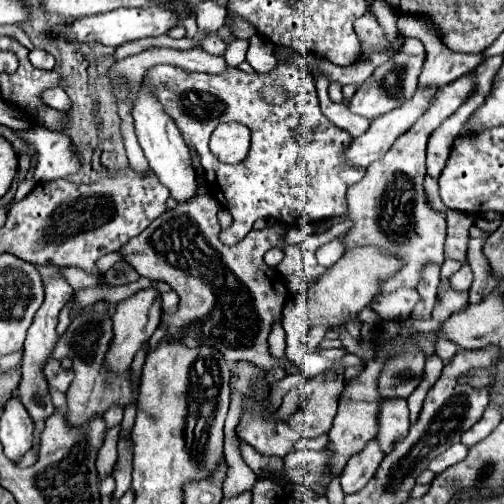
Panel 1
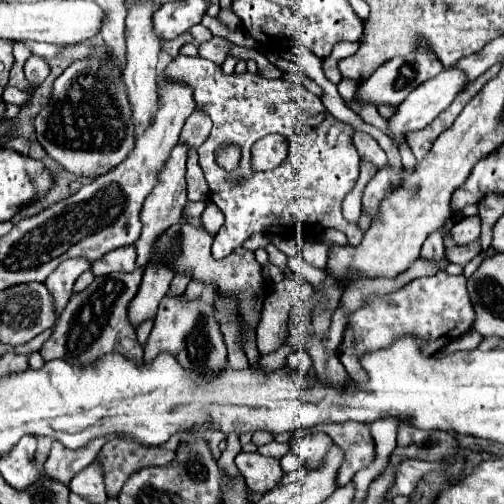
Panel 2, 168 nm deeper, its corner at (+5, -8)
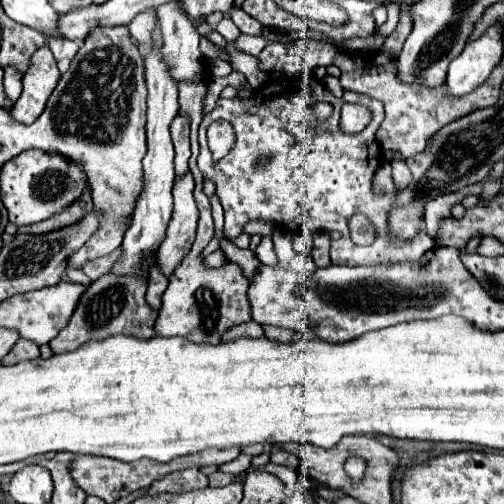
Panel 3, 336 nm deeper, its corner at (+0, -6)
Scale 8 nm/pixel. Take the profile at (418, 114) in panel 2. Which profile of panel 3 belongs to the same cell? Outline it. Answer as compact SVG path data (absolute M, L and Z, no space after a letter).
M495 24L483 38L465 46L465 50L449 64L447 78L443 84L447 96L465 96L489 78L503 52L499 38L501 26Z

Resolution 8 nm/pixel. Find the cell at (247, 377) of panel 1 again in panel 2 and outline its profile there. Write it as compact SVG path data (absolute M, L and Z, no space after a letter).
M238 454L236 466L242 472L246 486L254 494L266 494L274 490L282 478L280 462L262 454Z

